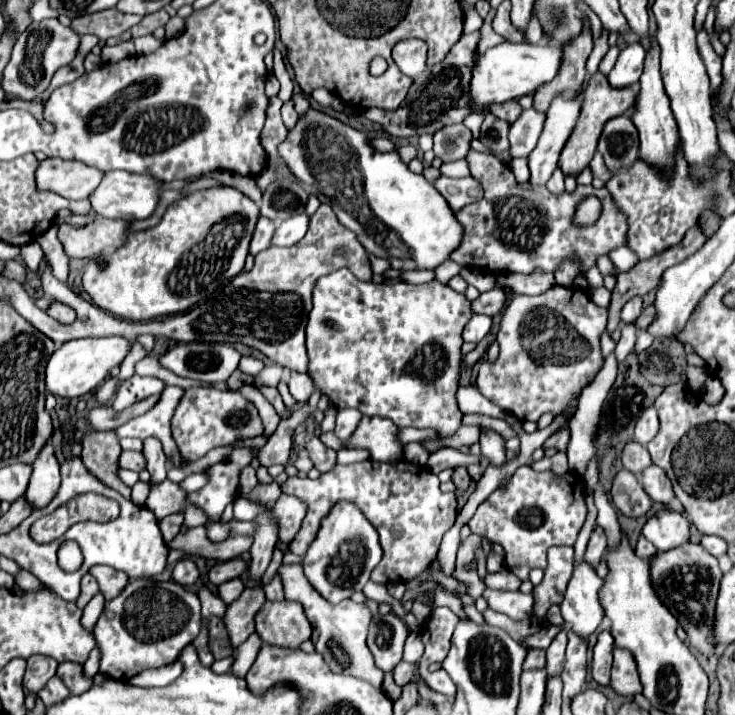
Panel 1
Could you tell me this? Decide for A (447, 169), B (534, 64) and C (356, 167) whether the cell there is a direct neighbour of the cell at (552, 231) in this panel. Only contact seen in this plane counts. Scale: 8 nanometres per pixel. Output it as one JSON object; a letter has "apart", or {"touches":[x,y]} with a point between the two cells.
{"A":{"touches":[468,166]},"B":"apart","C":{"touches":[463,234]}}

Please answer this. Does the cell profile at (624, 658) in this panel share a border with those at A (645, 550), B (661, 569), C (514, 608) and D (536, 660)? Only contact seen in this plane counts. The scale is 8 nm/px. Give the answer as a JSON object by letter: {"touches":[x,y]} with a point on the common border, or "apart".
{"A":"apart","B":"apart","C":"apart","D":"apart"}

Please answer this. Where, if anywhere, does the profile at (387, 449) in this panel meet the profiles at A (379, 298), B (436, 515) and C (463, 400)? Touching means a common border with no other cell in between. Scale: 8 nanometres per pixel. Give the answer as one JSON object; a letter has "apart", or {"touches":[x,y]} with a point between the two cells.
{"A":{"touches":[382,417]},"B":{"touches":[385,461]},"C":"apart"}

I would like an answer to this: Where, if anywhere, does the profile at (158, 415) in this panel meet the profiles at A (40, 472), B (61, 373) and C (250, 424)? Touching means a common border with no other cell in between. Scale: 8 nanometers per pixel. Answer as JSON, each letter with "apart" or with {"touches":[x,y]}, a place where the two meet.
{"A":"apart","B":"apart","C":{"touches":[171,429]}}

